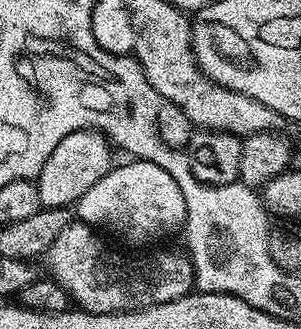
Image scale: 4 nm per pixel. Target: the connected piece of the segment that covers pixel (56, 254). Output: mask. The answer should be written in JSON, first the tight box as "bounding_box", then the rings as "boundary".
{"bounding_box":[45,220,195,313],"boundary":[[[72,220],[69,227],[65,227],[65,231],[61,231],[61,235],[57,235],[57,239],[53,239],[53,247],[49,247],[45,254],[45,262],[47,261],[47,269],[49,272],[50,280],[59,284],[64,291],[69,294],[72,302],[78,308],[82,309],[84,313],[132,313],[134,309],[144,309],[145,307],[153,307],[154,305],[160,305],[161,303],[169,303],[173,299],[181,299],[187,293],[192,292],[195,289],[195,272],[191,266],[191,259],[186,255],[180,255],[178,257],[175,253],[163,253],[160,257],[151,257],[146,261],[143,257],[122,257],[117,250],[111,245],[106,245],[102,241],[100,230],[96,229],[93,225],[86,225],[81,220]]]}

